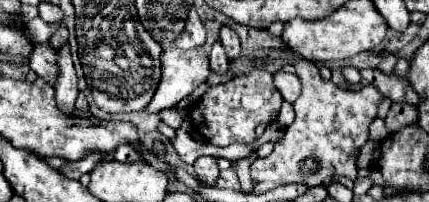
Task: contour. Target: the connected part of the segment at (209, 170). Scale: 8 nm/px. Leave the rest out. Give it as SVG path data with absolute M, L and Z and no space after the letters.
M198 157L194 161L194 171L196 171L198 179L206 185L214 185L214 181L218 179L218 173L220 173L214 157Z

